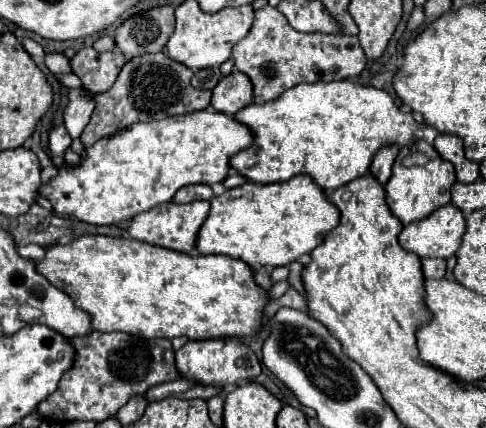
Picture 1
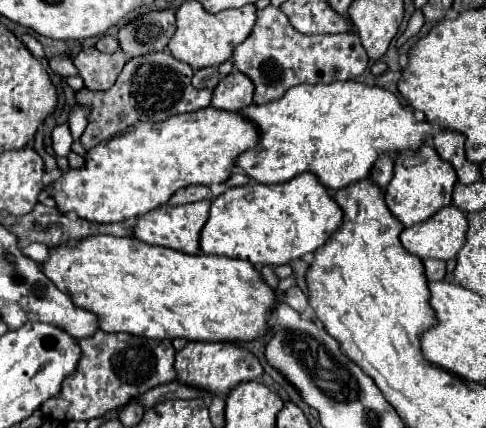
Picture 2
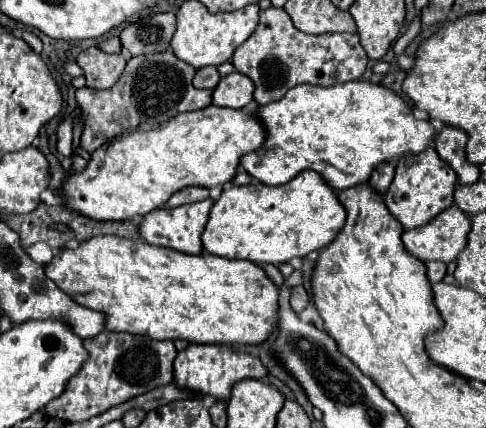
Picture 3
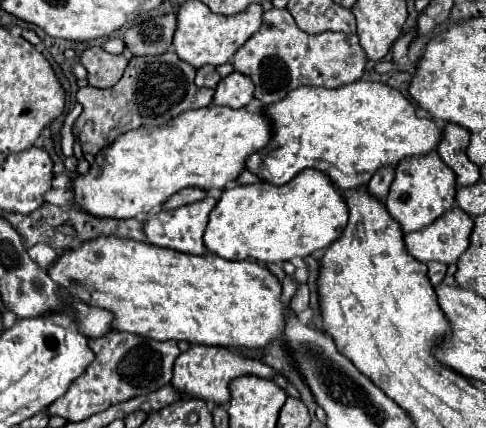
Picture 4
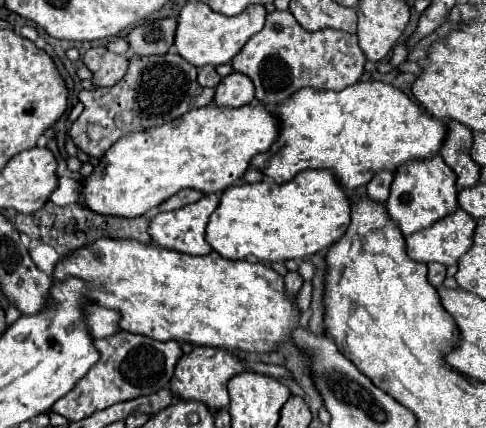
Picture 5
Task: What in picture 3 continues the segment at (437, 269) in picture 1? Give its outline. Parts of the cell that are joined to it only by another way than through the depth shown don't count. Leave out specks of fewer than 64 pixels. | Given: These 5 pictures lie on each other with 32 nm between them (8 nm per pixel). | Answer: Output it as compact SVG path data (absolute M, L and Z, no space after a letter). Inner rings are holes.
M430 260L426 262L426 268L428 268L428 280L434 284L434 282L440 282L446 274L446 264L444 262L438 262L438 260Z

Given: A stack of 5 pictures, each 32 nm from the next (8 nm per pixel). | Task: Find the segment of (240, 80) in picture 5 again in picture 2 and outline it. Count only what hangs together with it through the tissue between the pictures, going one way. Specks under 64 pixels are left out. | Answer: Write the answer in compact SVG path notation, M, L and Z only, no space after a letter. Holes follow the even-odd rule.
M232 72L220 80L212 94L212 106L220 110L240 112L242 108L252 104L254 84L242 72Z

